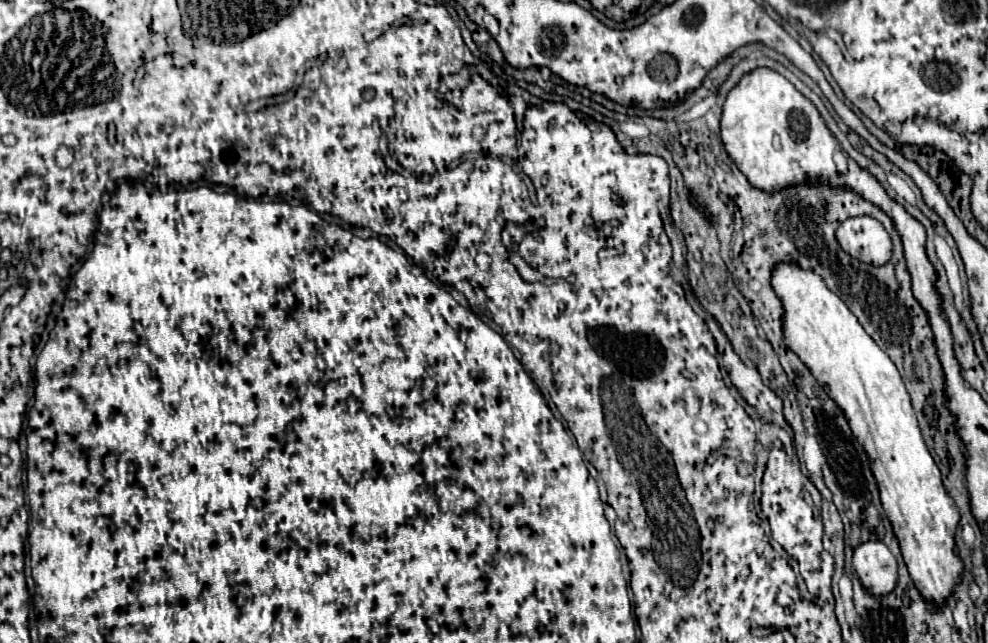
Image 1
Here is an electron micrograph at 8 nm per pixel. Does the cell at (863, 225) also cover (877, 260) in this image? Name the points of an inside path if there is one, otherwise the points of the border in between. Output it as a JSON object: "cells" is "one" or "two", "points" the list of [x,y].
{"cells":"one","points":[[873,242]]}

